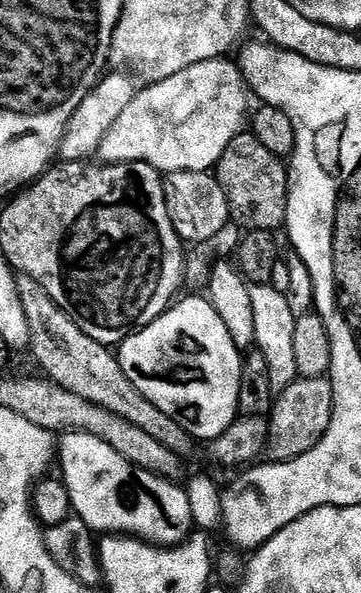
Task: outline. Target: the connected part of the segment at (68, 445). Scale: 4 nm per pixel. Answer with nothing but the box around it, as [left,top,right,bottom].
[60,431,195,545]

